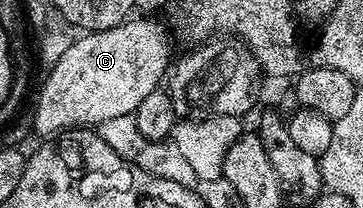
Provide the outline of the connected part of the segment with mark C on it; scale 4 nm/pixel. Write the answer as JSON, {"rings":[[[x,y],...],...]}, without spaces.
{"rings":[[[130,18],[124,24],[115,26],[111,30],[103,30],[102,32],[85,32],[78,35],[77,40],[71,46],[71,50],[67,50],[67,54],[63,54],[63,58],[59,58],[59,62],[55,62],[55,66],[48,69],[45,81],[41,84],[41,93],[37,96],[37,105],[33,108],[33,128],[41,135],[41,138],[49,138],[54,134],[60,134],[70,128],[89,128],[90,126],[99,126],[103,122],[107,122],[107,118],[119,118],[120,116],[134,115],[139,106],[139,102],[143,102],[143,98],[147,98],[147,94],[158,91],[162,87],[163,81],[166,79],[167,73],[171,68],[171,59],[169,60],[169,40],[171,41],[171,32],[164,23],[161,24],[157,20],[137,20],[138,18]]]}

